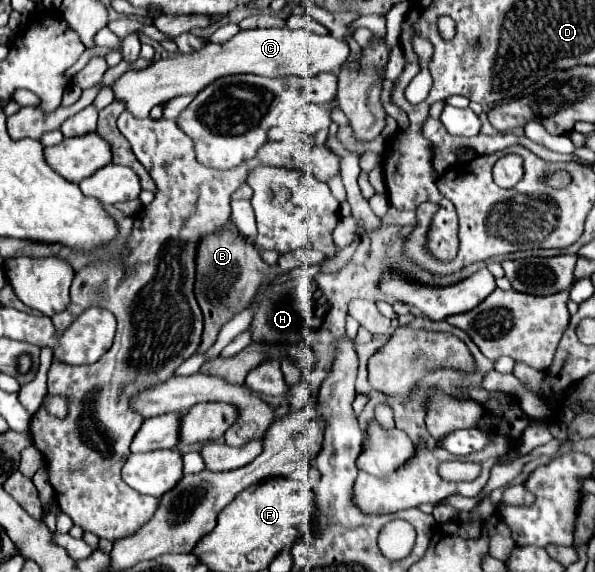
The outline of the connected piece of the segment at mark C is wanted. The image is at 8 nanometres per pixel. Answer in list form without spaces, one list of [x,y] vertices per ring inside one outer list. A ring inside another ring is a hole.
[[[254,28],[240,30],[234,38],[224,44],[206,44],[202,50],[192,54],[180,54],[176,58],[158,60],[146,70],[128,70],[112,84],[116,100],[124,100],[126,108],[136,118],[148,118],[150,110],[180,94],[198,94],[210,82],[230,74],[258,74],[266,78],[300,76],[310,78],[322,72],[336,72],[348,56],[348,44],[334,36],[318,36],[310,30],[290,28]]]

